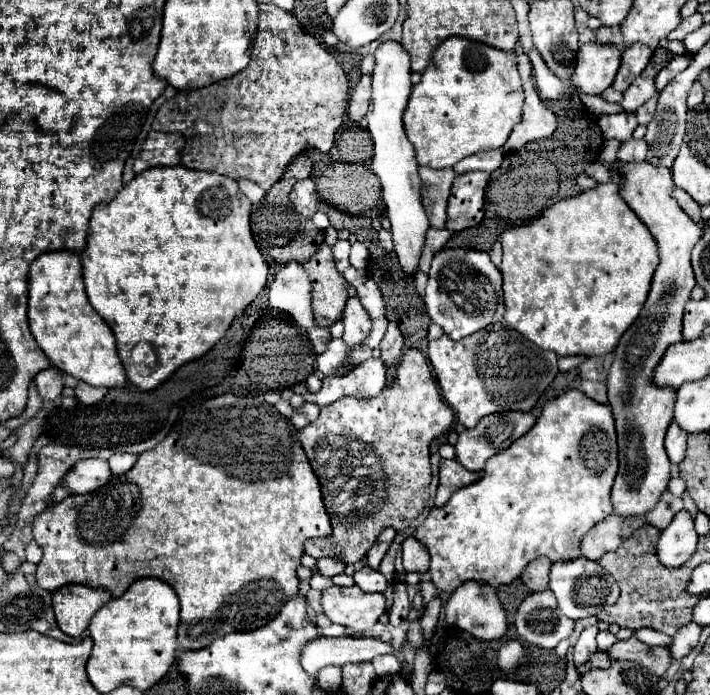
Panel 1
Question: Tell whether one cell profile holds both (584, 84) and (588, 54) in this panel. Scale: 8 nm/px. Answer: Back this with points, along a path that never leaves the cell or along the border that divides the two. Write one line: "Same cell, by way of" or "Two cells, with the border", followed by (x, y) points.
Same cell, by way of (585, 69)

